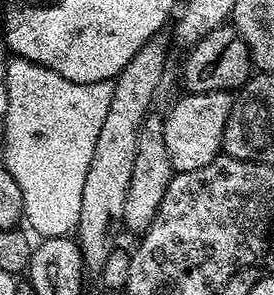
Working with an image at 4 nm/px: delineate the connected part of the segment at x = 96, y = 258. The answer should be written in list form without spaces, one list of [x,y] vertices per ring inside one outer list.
[[[160,33],[152,35],[149,41],[145,41],[145,45],[141,45],[141,49],[137,49],[137,53],[129,61],[129,65],[125,65],[125,69],[120,71],[117,78],[114,80],[115,88],[113,89],[113,101],[109,105],[109,113],[105,113],[105,125],[101,125],[101,134],[97,136],[97,149],[93,149],[93,161],[89,165],[89,174],[85,177],[85,197],[81,197],[81,217],[79,218],[79,226],[77,228],[77,242],[81,253],[83,254],[83,266],[88,276],[102,276],[105,269],[105,261],[109,261],[109,253],[116,250],[115,234],[120,233],[123,227],[122,210],[125,206],[125,195],[128,192],[130,177],[133,172],[133,161],[137,156],[137,145],[139,130],[142,129],[143,120],[146,119],[149,112],[152,110],[151,102],[155,99],[155,94],[159,91],[159,82],[163,79],[163,70],[167,67],[167,39],[166,34]]]

